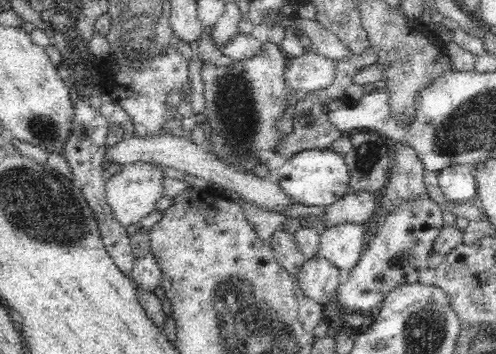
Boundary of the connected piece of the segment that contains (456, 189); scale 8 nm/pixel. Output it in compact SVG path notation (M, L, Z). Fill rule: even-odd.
M455 165L438 172L440 189L446 199L456 205L462 205L477 199L477 180L473 176L472 167Z

